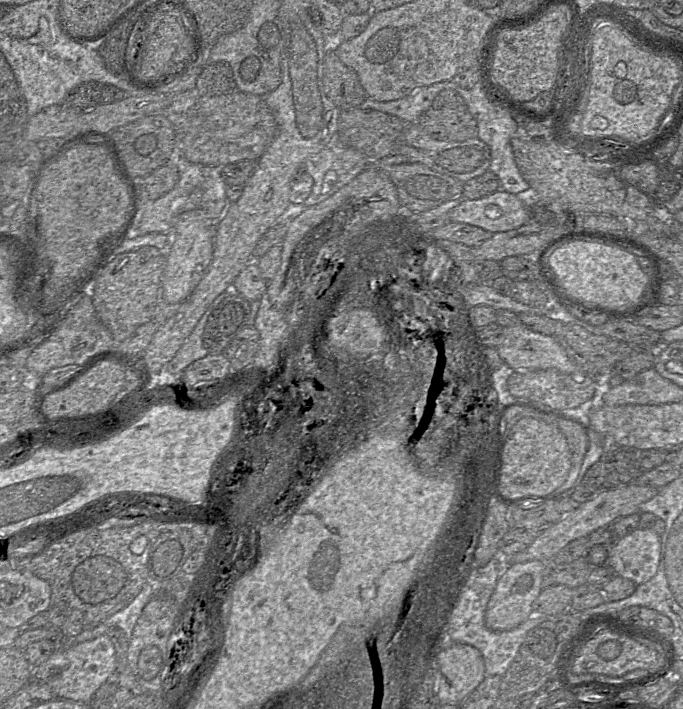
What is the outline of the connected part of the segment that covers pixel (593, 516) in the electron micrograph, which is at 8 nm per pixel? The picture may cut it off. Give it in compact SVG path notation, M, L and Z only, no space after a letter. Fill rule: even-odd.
M628 484L607 491L600 491L595 498L579 504L577 508L565 515L557 523L538 533L533 543L525 550L509 558L504 558L504 560L506 564L519 564L533 560L553 563L559 551L570 542L581 537L588 537L601 527L609 527L620 518L640 513L640 505L656 496L658 491L659 489L655 487L638 484Z

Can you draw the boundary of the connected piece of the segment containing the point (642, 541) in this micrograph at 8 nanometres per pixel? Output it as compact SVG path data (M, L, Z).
M637 528L618 538L612 548L610 566L617 576L642 584L650 580L660 564L661 535L653 528Z

